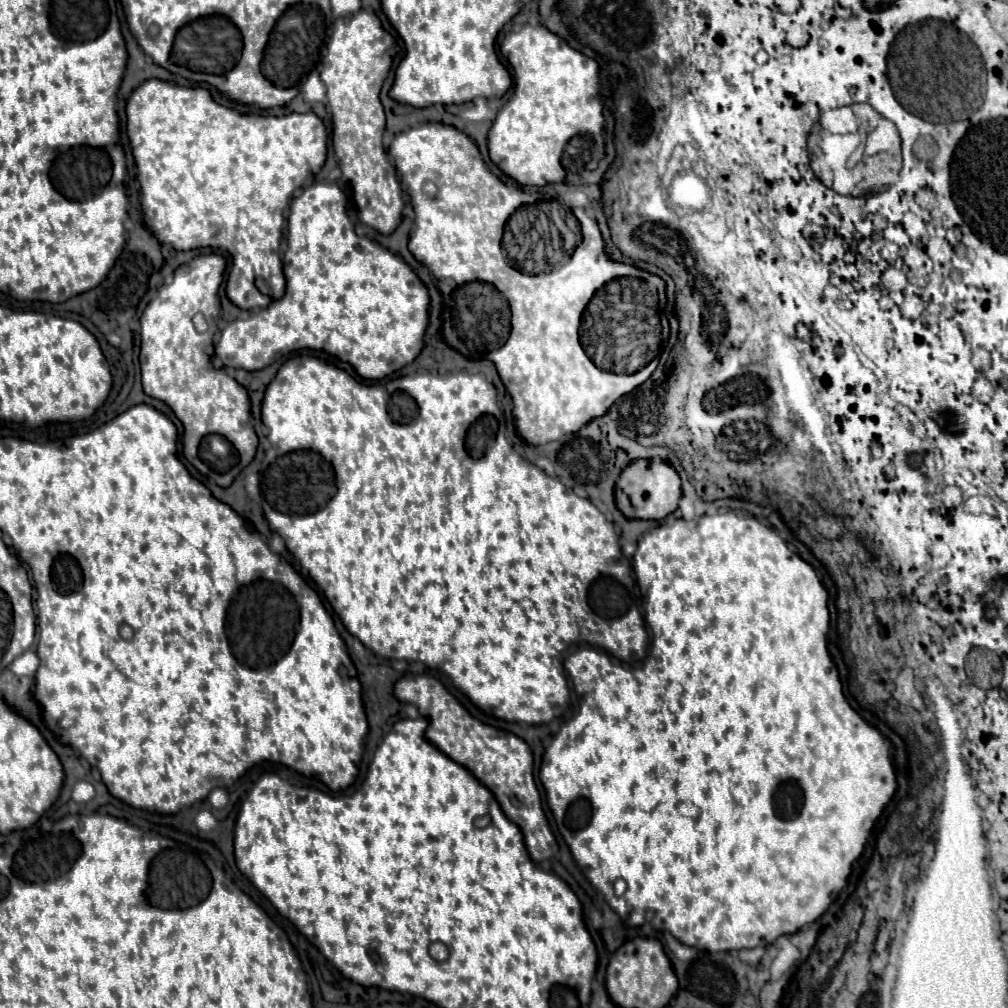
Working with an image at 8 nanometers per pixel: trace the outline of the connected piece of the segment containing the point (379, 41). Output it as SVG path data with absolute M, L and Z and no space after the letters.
M360 9L350 21L336 19L320 71L320 79L326 85L326 107L332 113L332 143L342 179L352 189L358 219L382 235L390 235L398 227L404 207L396 169L388 163L382 147L386 117L378 99L392 65L392 49L394 37L382 29L374 13Z

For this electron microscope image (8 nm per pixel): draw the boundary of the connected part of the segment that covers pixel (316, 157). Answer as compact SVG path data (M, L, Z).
M150 79L150 81L144 81L140 87L136 87L126 103L126 133L128 133L132 155L136 161L136 179L142 189L140 203L142 203L144 223L148 231L158 239L158 243L170 245L176 251L202 249L202 247L216 247L216 249L228 251L232 257L232 269L226 279L226 297L244 311L266 307L272 301L280 299L284 295L284 273L282 273L282 261L280 261L278 249L280 249L280 237L282 237L282 225L284 225L284 211L288 209L294 191L300 189L308 177L314 177L326 161L328 135L326 135L324 123L314 113L292 113L284 117L240 115L228 107L214 103L206 89L188 89L188 87L178 87L160 79Z

